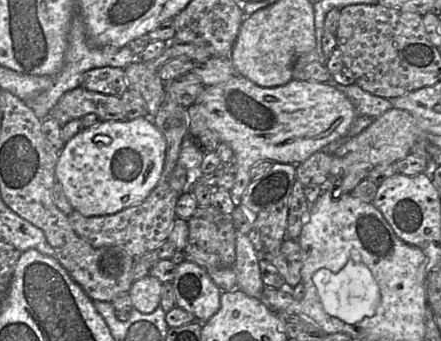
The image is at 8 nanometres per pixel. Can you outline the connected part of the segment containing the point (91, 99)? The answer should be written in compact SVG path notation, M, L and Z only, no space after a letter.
M76 87L65 92L50 110L49 117L60 125L94 113L101 121L125 121L125 108L120 97Z

